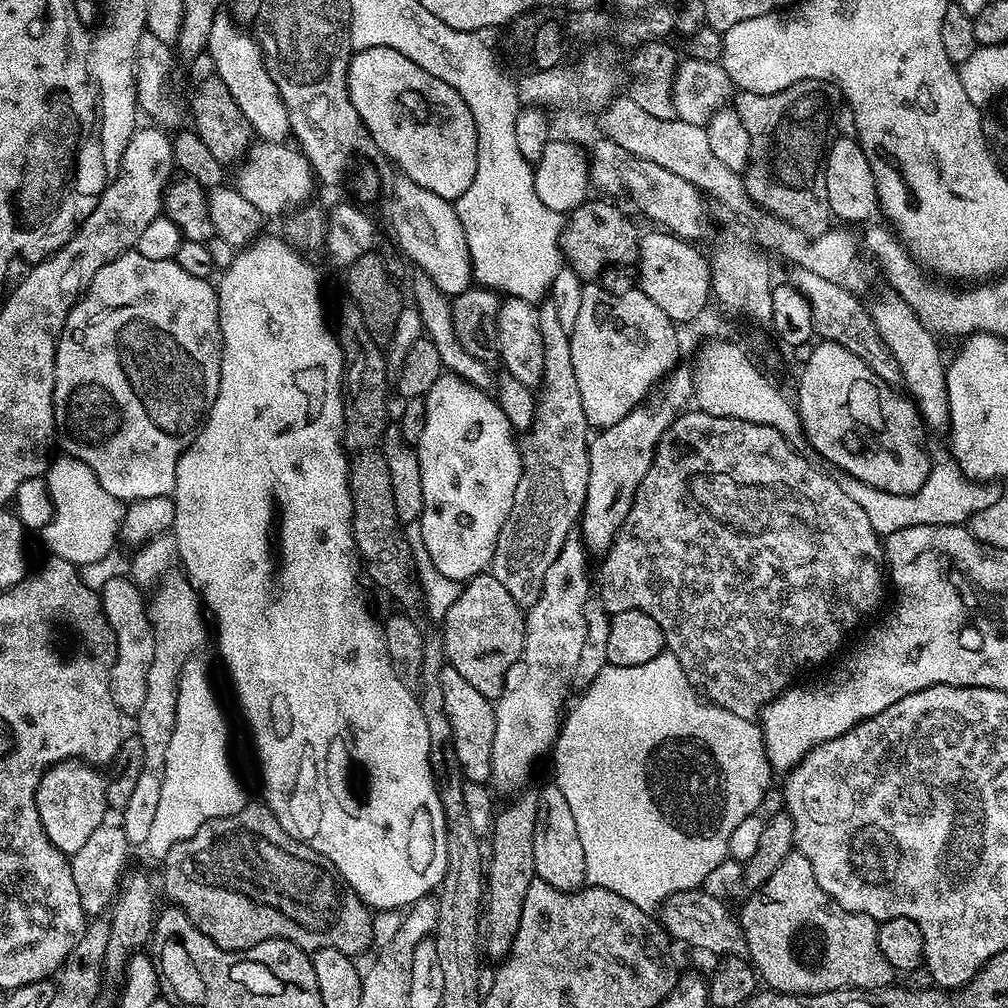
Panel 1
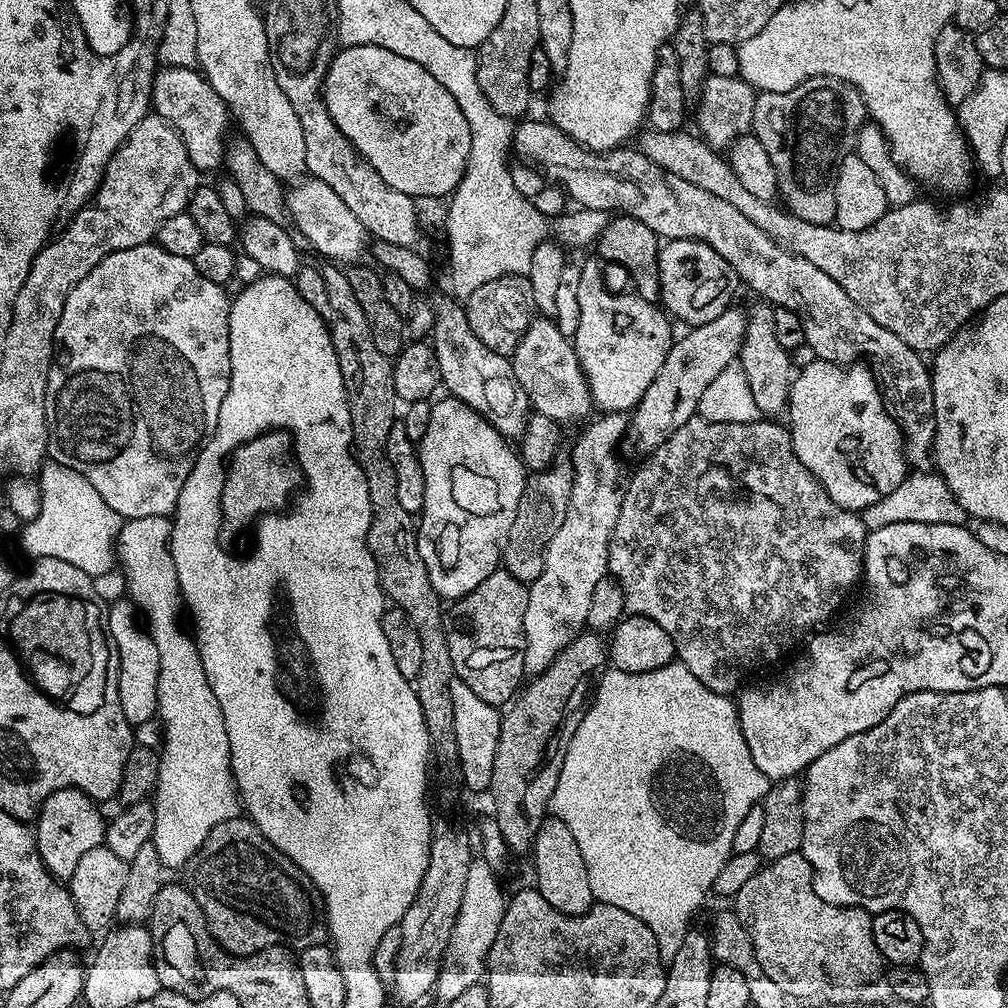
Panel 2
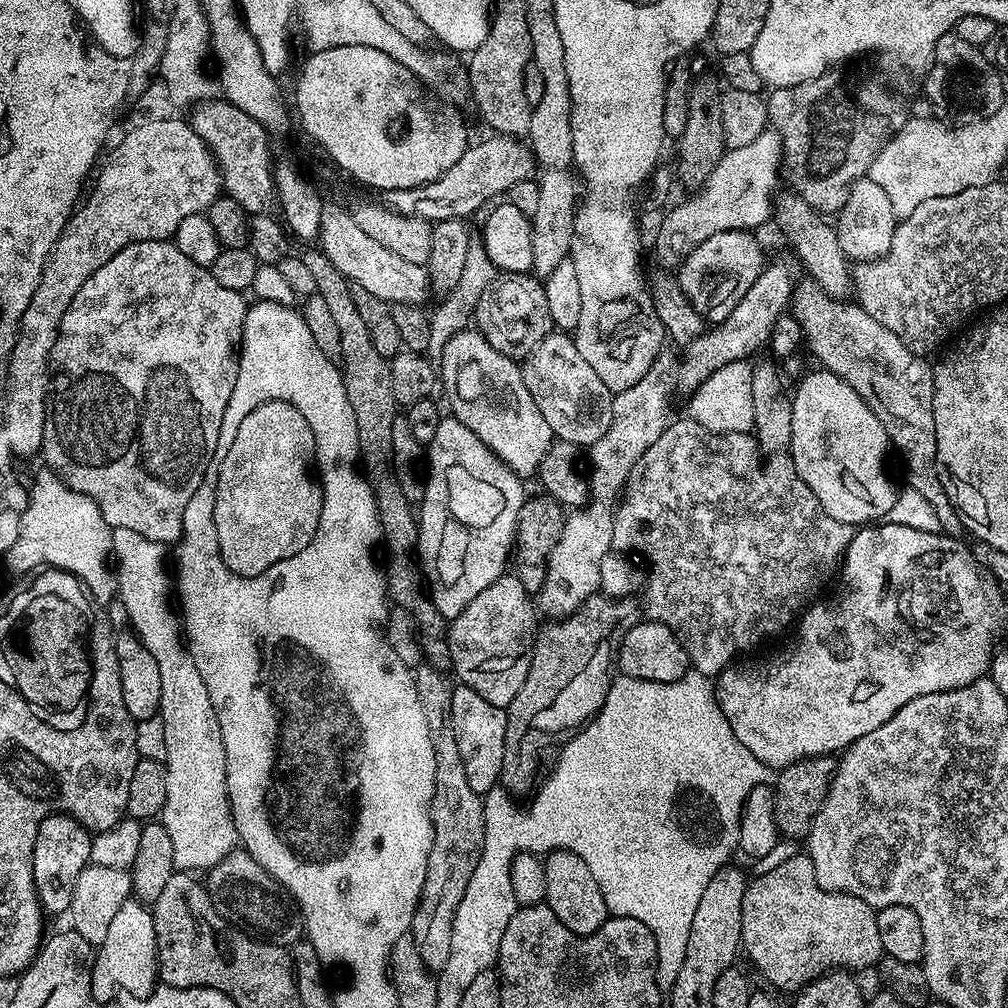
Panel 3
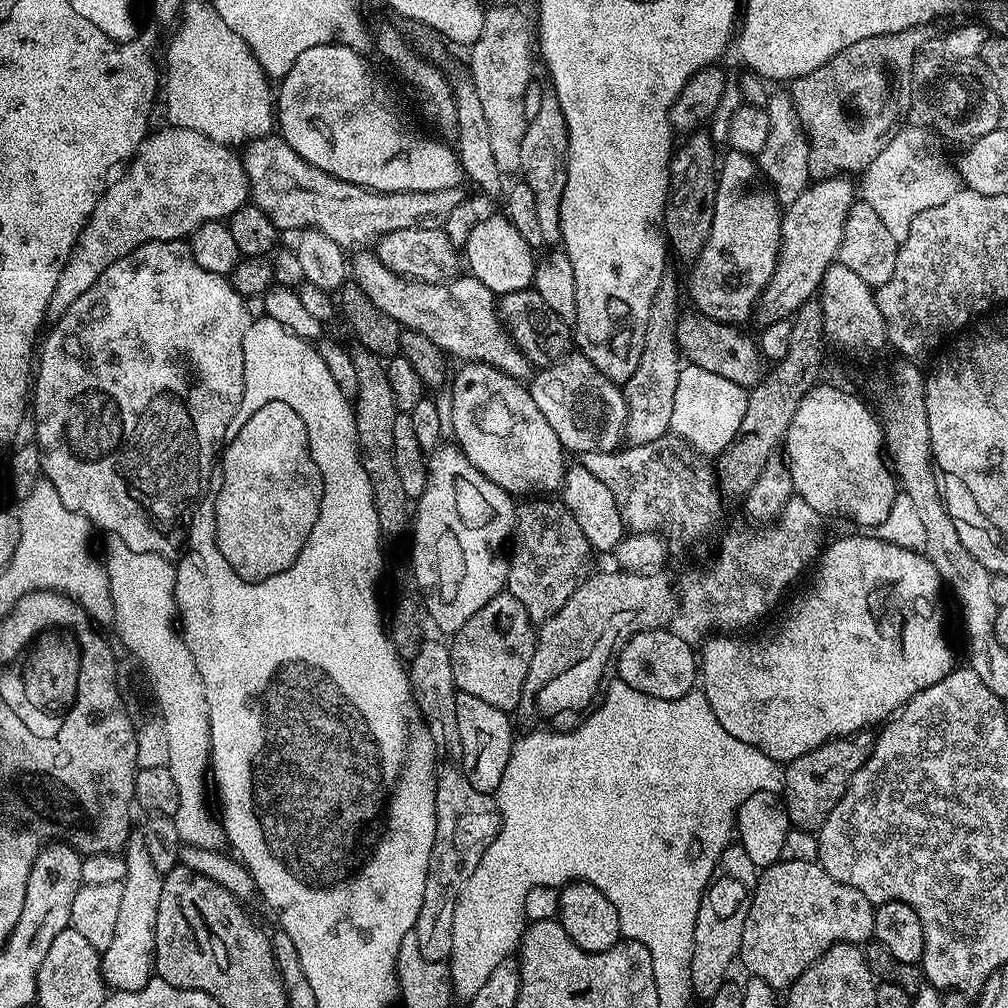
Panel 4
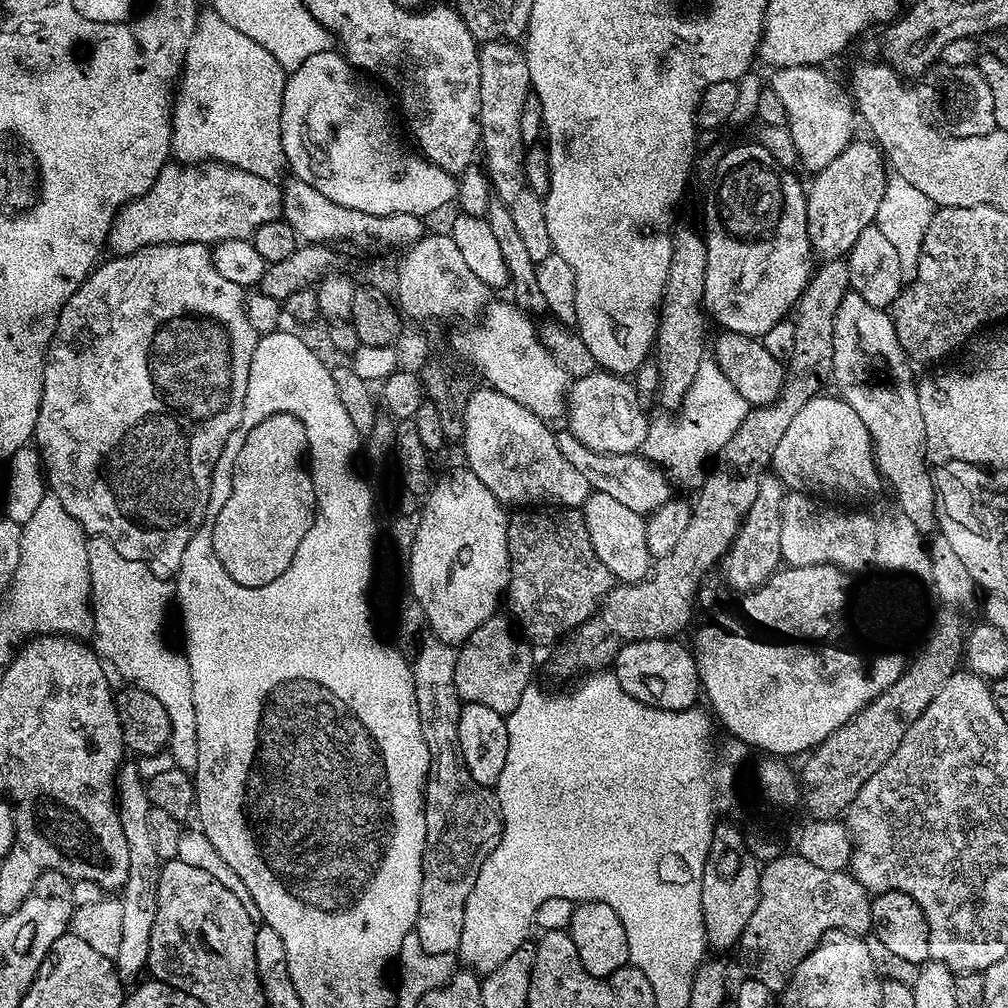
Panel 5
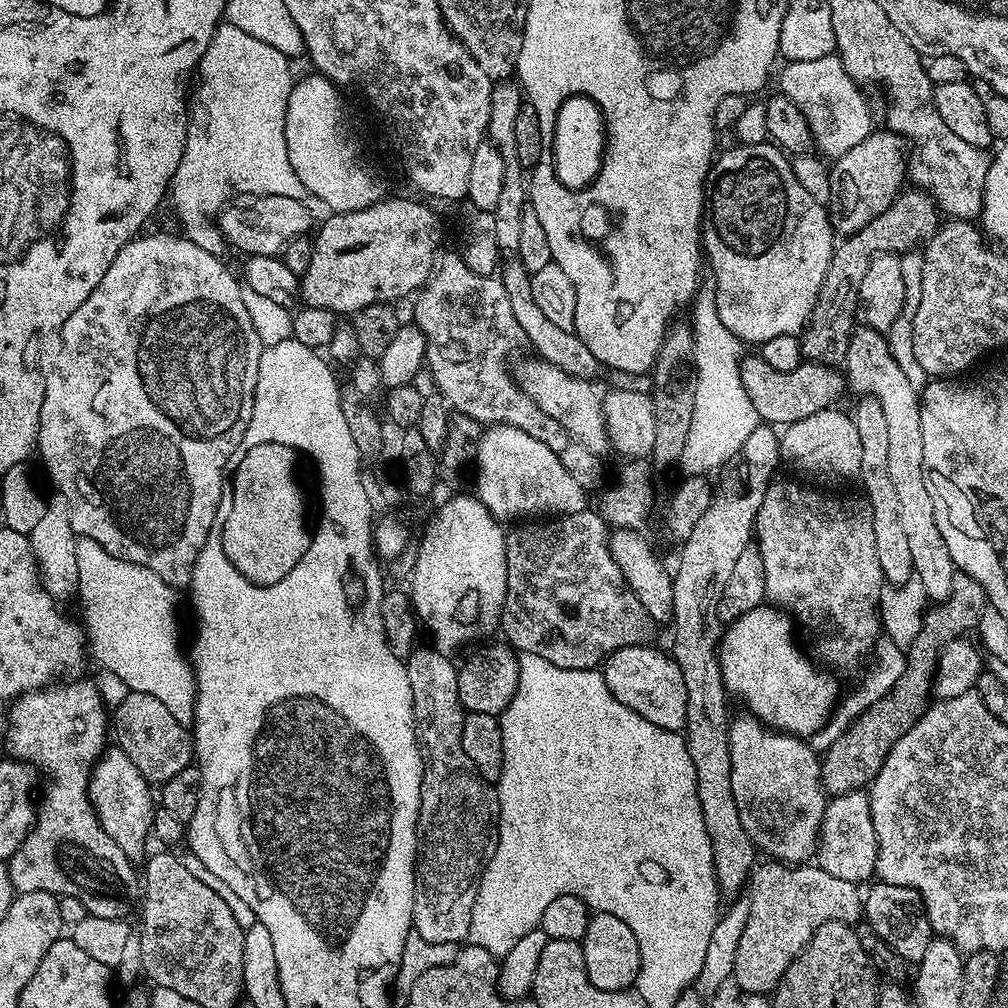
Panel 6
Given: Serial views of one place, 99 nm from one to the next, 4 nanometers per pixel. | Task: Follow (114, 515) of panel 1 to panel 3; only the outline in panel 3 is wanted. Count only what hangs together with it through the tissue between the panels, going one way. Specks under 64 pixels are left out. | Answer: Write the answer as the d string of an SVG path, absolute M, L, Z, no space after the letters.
M44 466L41 467L41 472L37 474L36 481L33 482L32 488L30 484L30 491L26 496L26 503L23 505L22 511L20 512L20 525L18 526L18 538L14 541L14 546L10 546L6 553L6 559L8 559L8 568L12 572L20 572L16 574L31 574L45 566L49 568L61 568L64 572L77 576L83 583L84 587L88 589L93 600L97 602L103 602L103 600L113 599L114 593L118 588L118 580L112 572L108 569L108 560L110 564L110 557L113 555L112 551L112 527L106 523L102 518L102 514L98 510L96 503L90 499L89 496L84 496L80 492L74 492L71 488L67 488L60 480L60 477L52 471L51 468Z

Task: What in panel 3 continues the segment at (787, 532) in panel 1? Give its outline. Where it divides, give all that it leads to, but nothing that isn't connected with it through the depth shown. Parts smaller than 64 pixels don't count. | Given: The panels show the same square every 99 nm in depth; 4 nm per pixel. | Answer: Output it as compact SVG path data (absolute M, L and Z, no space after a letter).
M681 418L681 420L673 419L662 434L662 438L658 438L658 442L654 442L654 446L650 446L650 450L646 450L642 458L638 458L638 462L634 462L634 468L630 470L622 495L614 509L612 548L620 554L644 556L646 579L642 589L643 615L649 620L657 620L658 623L664 624L676 635L678 642L682 642L686 650L689 665L695 671L706 677L715 678L723 668L728 667L737 658L743 657L740 656L743 652L748 652L751 648L758 647L763 640L778 635L788 623L791 625L804 609L823 593L820 591L831 582L832 575L835 572L837 575L841 567L844 552L852 541L853 531L853 525L838 522L838 518L832 518L826 510L822 510L810 486L806 486L806 482L798 478L791 455L769 455L765 459L755 435L747 432L707 432L705 428L698 426L698 422Z

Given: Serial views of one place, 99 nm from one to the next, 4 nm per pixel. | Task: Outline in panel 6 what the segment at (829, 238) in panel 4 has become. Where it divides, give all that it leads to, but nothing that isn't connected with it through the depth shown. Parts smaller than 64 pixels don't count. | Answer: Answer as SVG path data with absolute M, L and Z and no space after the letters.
M874 130L854 150L835 157L830 168L830 199L826 205L832 227L841 237L853 236L874 222L900 195L906 184L906 141L895 132Z

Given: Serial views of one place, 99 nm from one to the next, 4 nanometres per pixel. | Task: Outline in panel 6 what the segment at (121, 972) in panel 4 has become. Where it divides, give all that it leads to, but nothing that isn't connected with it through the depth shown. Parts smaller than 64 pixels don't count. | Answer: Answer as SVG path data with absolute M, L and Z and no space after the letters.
M117 746L105 747L90 774L88 797L96 811L98 822L102 822L106 834L110 834L114 842L118 842L122 854L126 854L126 858L133 862L145 859L144 847L147 846L148 836L150 840L152 832L152 819L158 804L151 790L153 789L143 776L142 770L138 770L137 766L130 762L129 755L124 754Z

